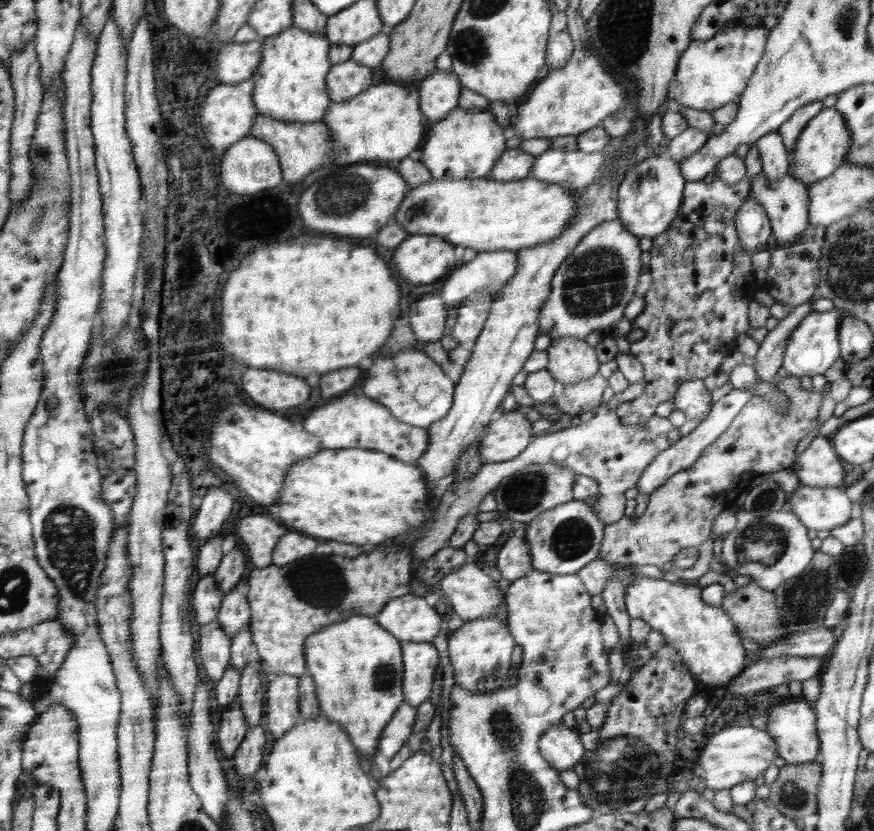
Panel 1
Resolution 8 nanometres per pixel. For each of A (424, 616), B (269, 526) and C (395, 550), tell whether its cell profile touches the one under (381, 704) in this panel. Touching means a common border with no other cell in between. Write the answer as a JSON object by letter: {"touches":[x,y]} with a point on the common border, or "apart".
{"A":{"touches":[388,630]},"B":"apart","C":{"touches":[324,627]}}

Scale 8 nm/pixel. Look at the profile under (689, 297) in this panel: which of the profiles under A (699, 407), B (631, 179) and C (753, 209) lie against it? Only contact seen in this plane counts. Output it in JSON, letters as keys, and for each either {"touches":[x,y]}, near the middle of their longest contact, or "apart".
{"A":{"touches":[684,380]},"B":{"touches":[676,215]},"C":{"touches":[736,218]}}

